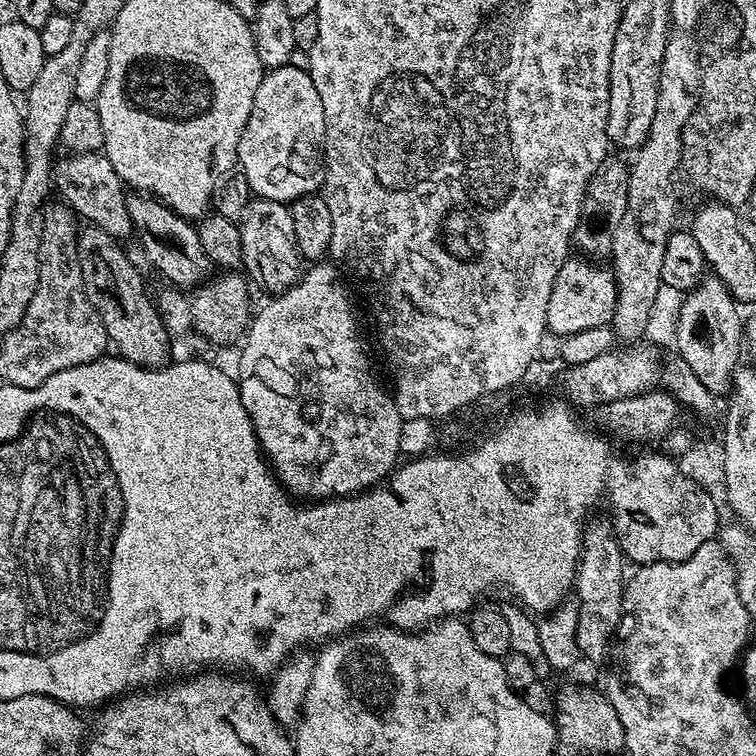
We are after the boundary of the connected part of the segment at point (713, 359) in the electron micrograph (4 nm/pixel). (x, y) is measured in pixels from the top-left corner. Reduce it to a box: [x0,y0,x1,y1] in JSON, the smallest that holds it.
[675,274,742,394]

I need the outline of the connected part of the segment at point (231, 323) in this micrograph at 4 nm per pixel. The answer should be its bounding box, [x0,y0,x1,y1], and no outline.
[158,270,253,344]

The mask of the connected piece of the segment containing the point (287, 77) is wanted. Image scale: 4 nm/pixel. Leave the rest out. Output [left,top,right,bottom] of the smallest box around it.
[236,63,323,206]

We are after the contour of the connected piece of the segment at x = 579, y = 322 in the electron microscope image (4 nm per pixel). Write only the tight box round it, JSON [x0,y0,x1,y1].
[546,258,618,338]

